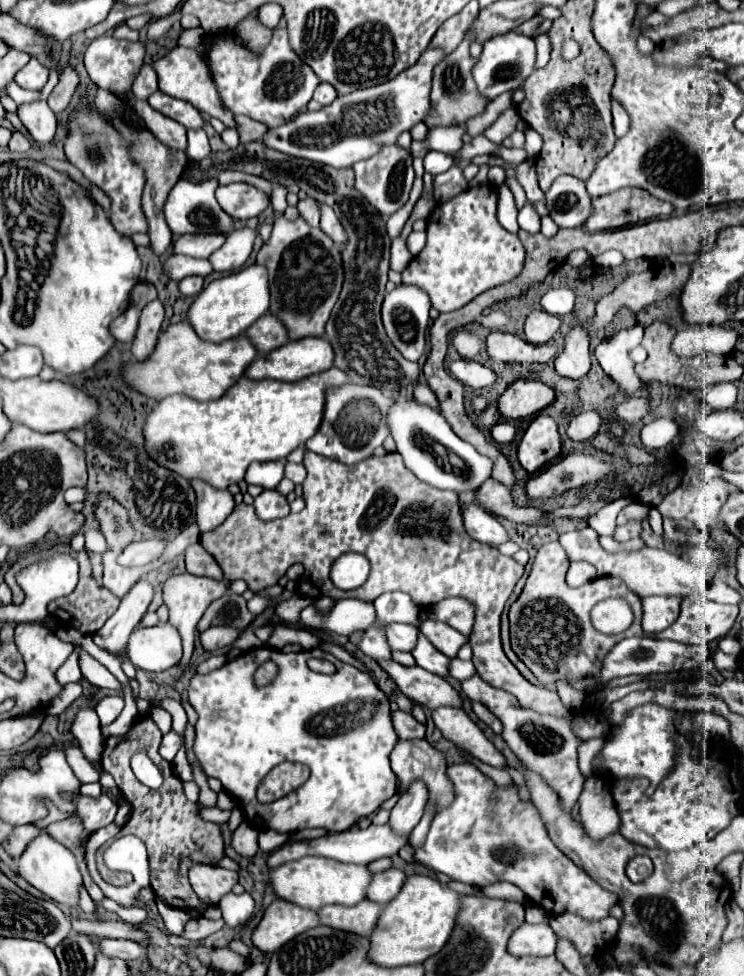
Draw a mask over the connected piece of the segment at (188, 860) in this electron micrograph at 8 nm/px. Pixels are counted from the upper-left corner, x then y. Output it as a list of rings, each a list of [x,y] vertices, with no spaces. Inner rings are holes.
[[[141,718],[125,736],[107,738],[103,758],[101,758],[101,768],[115,778],[121,794],[131,804],[131,816],[117,836],[133,834],[143,840],[149,854],[149,874],[151,874],[151,886],[155,894],[163,896],[169,902],[169,906],[189,912],[201,906],[201,900],[197,898],[187,878],[189,868],[195,864],[217,866],[217,862],[225,856],[225,842],[223,842],[221,828],[217,824],[201,820],[197,812],[199,806],[185,798],[181,780],[173,774],[171,764],[159,756],[161,736],[163,736],[161,730],[155,726],[151,718]],[[137,752],[147,754],[153,760],[153,764],[161,770],[163,784],[157,790],[147,788],[135,778],[129,762],[131,762],[131,756]]]

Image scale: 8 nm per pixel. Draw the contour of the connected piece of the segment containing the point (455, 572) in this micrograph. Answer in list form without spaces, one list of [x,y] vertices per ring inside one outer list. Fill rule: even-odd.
[[[307,450],[303,464],[307,468],[307,478],[303,482],[303,498],[307,506],[299,514],[291,512],[285,518],[265,522],[257,518],[253,506],[239,504],[235,506],[233,514],[225,520],[225,524],[221,524],[221,528],[201,536],[201,546],[219,562],[227,580],[235,580],[235,578],[245,580],[253,592],[259,592],[267,586],[273,586],[287,572],[291,564],[301,562],[305,566],[305,572],[297,580],[297,594],[307,596],[307,598],[315,598],[321,594],[321,596],[333,596],[333,598],[357,598],[357,600],[365,600],[371,604],[383,592],[401,590],[401,592],[407,592],[411,600],[421,608],[431,608],[437,602],[445,598],[453,598],[453,596],[465,598],[475,606],[475,624],[469,636],[469,644],[471,644],[472,662],[477,668],[477,674],[493,688],[511,692],[523,708],[529,708],[541,714],[573,718],[575,732],[579,738],[583,740],[605,738],[611,724],[607,722],[603,714],[573,714],[571,710],[563,706],[555,690],[539,688],[527,682],[505,656],[503,646],[501,646],[501,636],[499,636],[499,622],[501,622],[501,612],[503,612],[507,598],[511,596],[517,580],[523,576],[523,566],[519,566],[511,557],[503,556],[497,548],[475,542],[465,532],[457,492],[439,490],[435,486],[421,482],[417,476],[413,476],[413,472],[405,468],[399,452],[391,452],[381,458],[371,456],[367,460],[361,460],[359,464],[347,466],[347,464],[329,460],[325,456],[319,456]],[[347,552],[363,554],[369,560],[371,570],[363,586],[353,588],[353,590],[339,590],[331,582],[329,570],[333,562],[341,554],[347,554]]]

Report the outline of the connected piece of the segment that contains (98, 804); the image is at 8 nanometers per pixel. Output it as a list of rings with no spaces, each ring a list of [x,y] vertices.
[[[103,794],[99,796],[99,800],[89,796],[75,796],[71,800],[77,804],[77,814],[81,814],[81,822],[89,832],[103,828],[115,820],[117,802],[111,796]]]

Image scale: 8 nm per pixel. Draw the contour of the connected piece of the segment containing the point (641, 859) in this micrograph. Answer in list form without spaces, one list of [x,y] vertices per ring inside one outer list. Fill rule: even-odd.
[[[635,856],[627,862],[627,876],[631,882],[643,882],[653,872],[653,862],[649,856]]]

